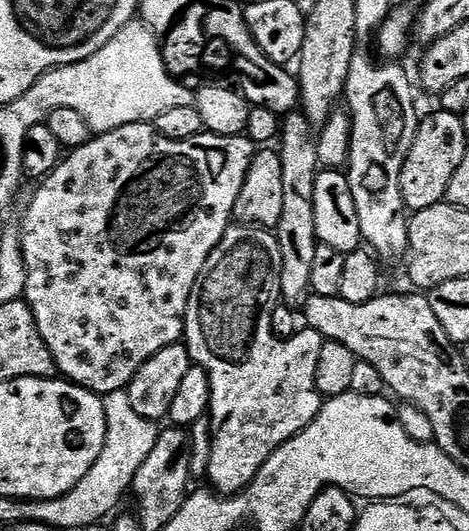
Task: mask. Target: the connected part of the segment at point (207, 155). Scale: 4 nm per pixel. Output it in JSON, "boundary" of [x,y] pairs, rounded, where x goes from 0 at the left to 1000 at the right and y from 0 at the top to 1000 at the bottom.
{"boundary":[[[292,228],[228,250],[194,256],[179,277],[143,286],[132,303],[87,343],[90,348],[72,363],[55,403],[43,422],[47,448],[45,473],[55,505],[55,550],[51,565],[64,576],[77,601],[77,616],[85,631],[94,631],[94,646],[102,646],[102,661],[111,661],[117,697],[139,716],[173,733],[190,733],[194,740],[224,744],[269,733],[290,699],[333,661],[350,661],[350,653],[377,650],[390,640],[397,623],[397,580],[409,556],[409,540],[443,488],[443,480],[478,450],[482,433],[495,422],[495,403],[503,390],[503,375],[512,375],[512,360],[520,352],[520,337],[529,330],[529,315],[537,307],[546,275],[531,258],[471,258],[437,247],[420,250],[399,266],[350,262],[328,245],[326,234]]]}

